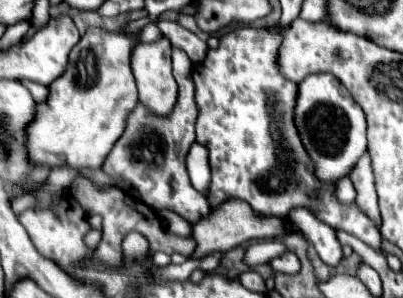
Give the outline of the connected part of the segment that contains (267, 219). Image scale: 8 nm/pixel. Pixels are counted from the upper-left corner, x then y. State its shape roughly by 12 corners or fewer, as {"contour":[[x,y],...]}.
{"contour":[[237,198],[193,224],[191,260],[253,238],[279,238],[287,222]]}

